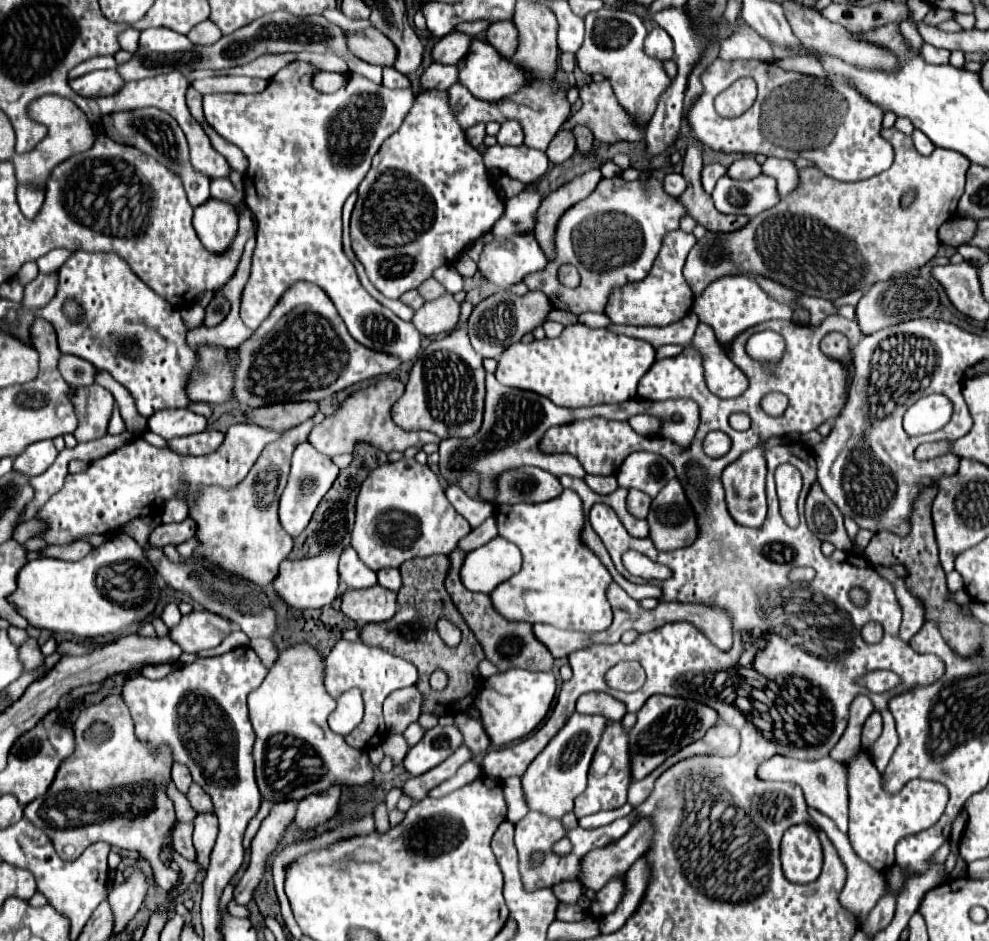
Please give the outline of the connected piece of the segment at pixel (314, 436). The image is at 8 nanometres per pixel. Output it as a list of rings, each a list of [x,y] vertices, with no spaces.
[[[381,379],[365,389],[359,389],[355,393],[351,393],[337,409],[333,415],[327,415],[323,419],[323,423],[315,425],[309,433],[309,443],[333,457],[339,453],[353,453],[357,443],[369,443],[371,447],[377,447],[385,453],[391,451],[405,451],[407,447],[417,447],[421,449],[425,443],[441,443],[441,437],[437,437],[431,431],[403,431],[401,427],[397,427],[391,419],[391,405],[401,397],[405,385],[399,379]]]

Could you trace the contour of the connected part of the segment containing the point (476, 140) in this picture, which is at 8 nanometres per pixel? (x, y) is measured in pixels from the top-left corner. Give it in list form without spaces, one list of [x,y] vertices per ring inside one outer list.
[[[479,123],[479,125],[473,125],[471,129],[465,131],[467,133],[467,139],[469,143],[477,149],[481,143],[483,143],[483,137],[485,137],[485,123]]]

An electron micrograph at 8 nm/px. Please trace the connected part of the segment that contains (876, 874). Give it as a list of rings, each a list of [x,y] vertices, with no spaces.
[[[809,807],[809,815],[811,815],[813,823],[815,823],[819,829],[823,829],[823,831],[827,833],[827,837],[829,837],[831,843],[837,847],[839,857],[843,859],[843,863],[845,863],[845,867],[847,867],[847,883],[845,883],[845,887],[843,887],[843,891],[841,891],[841,895],[839,895],[839,901],[841,901],[843,907],[847,907],[847,909],[855,915],[857,923],[863,925],[863,923],[865,923],[865,917],[869,915],[869,911],[876,905],[876,900],[888,892],[884,873],[873,869],[869,863],[865,863],[863,859],[857,857],[857,853],[853,851],[853,847],[851,847],[851,843],[849,843],[849,837],[847,837],[845,833],[841,833],[841,831],[837,829],[837,825],[835,825],[827,815],[823,815],[821,811],[817,811],[817,809],[813,809],[813,807]]]

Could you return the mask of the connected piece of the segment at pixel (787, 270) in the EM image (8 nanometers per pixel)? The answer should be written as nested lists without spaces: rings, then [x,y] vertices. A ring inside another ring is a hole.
[[[895,127],[883,129],[883,139],[887,139],[895,151],[895,161],[887,171],[865,181],[843,183],[827,177],[817,167],[803,167],[799,169],[799,185],[773,209],[753,217],[743,229],[733,233],[707,231],[705,237],[693,245],[683,267],[685,281],[693,293],[699,297],[711,281],[727,275],[761,275],[801,295],[837,299],[857,289],[865,291],[877,281],[889,281],[893,273],[921,269],[931,261],[939,249],[937,231],[957,211],[957,201],[965,189],[965,173],[971,163],[965,155],[939,147],[925,157],[917,153],[911,137]],[[909,191],[915,193],[913,205],[903,207],[901,197]]]

